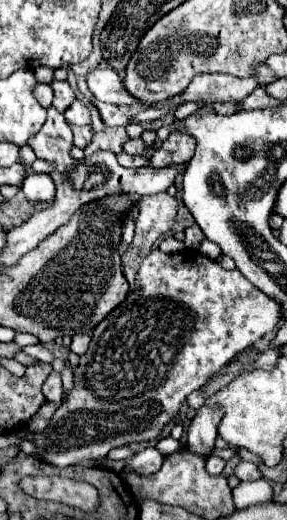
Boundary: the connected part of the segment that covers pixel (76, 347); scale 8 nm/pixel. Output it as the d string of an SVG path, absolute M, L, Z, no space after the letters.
M77 334L73 336L73 342L71 342L71 352L75 352L77 356L83 356L83 352L87 352L87 346L89 346L89 334Z

